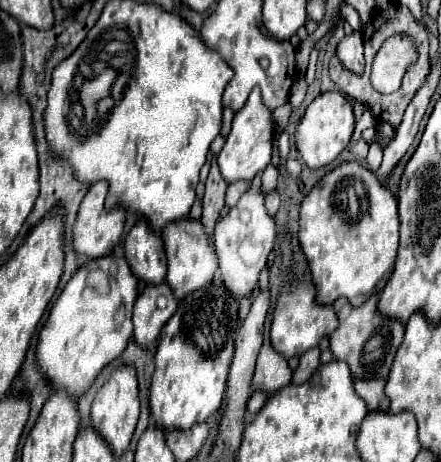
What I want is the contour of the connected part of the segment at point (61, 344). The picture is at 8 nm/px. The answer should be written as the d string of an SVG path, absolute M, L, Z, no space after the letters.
M105 255L101 259L91 259L89 263L81 265L77 269L77 273L65 285L61 295L57 297L55 305L49 311L47 323L43 325L43 329L39 333L37 365L39 365L41 373L45 373L57 389L65 389L71 397L77 397L79 393L83 393L93 383L97 373L107 363L111 363L113 359L117 359L123 353L123 349L127 347L129 337L133 333L131 315L133 315L133 305L137 299L137 277L133 275L133 271L127 263L121 265L119 261L121 259L117 259L115 255Z

